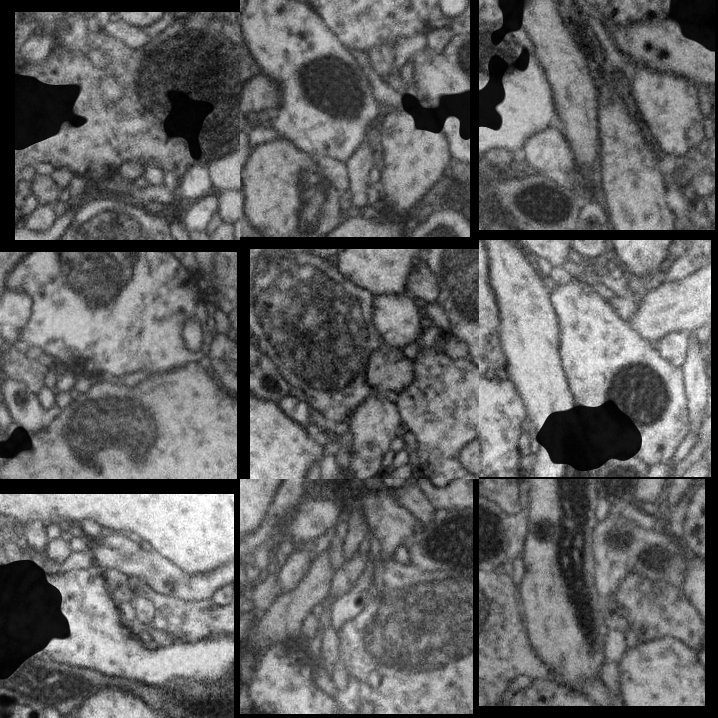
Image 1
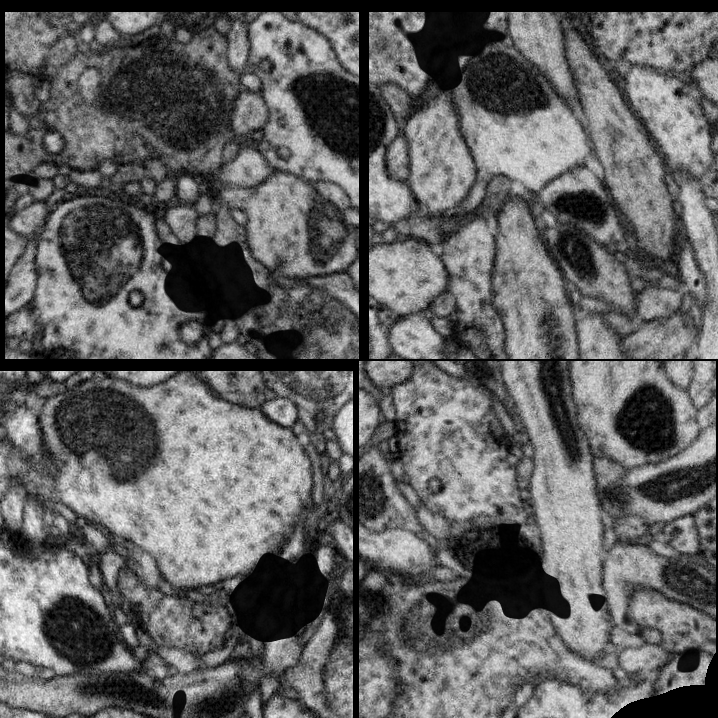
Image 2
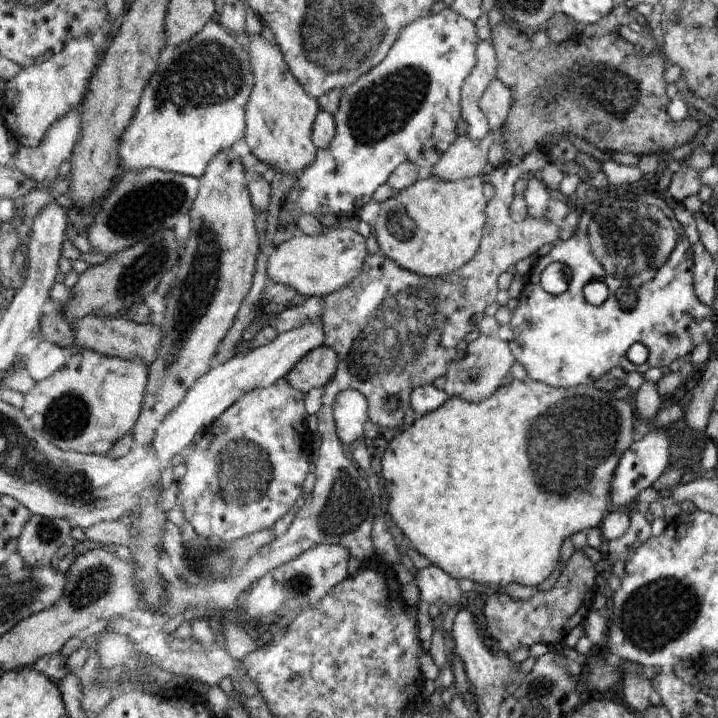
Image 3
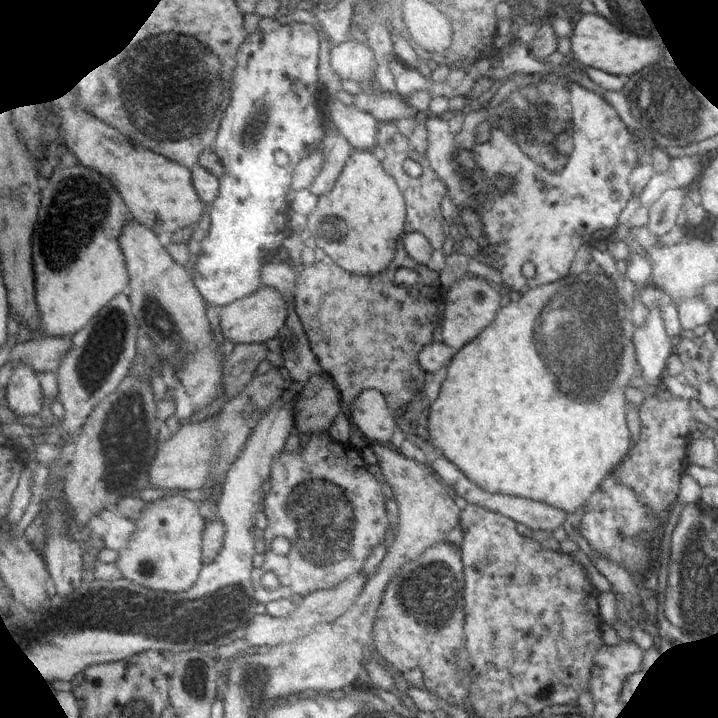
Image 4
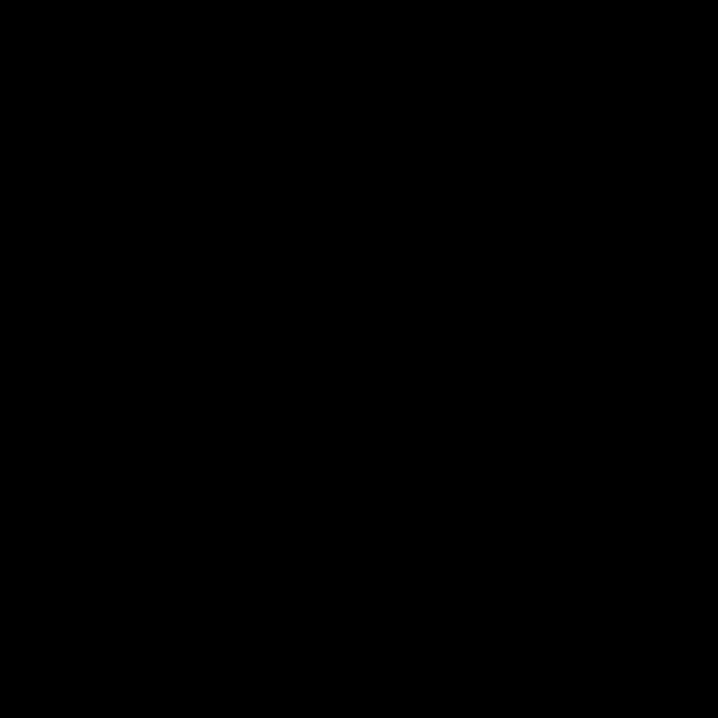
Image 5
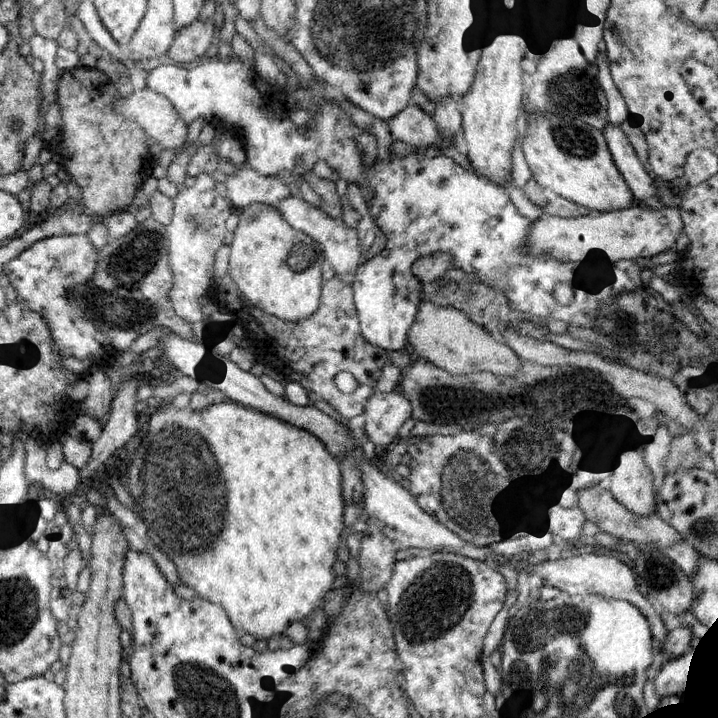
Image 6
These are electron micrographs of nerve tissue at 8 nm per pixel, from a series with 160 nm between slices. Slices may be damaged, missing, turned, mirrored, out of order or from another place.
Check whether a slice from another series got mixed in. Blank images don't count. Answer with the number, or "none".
none

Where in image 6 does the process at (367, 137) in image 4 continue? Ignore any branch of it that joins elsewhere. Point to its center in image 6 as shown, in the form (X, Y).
(198, 228)

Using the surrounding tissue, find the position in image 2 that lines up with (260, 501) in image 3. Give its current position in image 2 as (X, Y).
(446, 493)

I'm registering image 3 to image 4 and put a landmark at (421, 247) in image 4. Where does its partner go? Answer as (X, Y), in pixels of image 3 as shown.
(471, 297)

